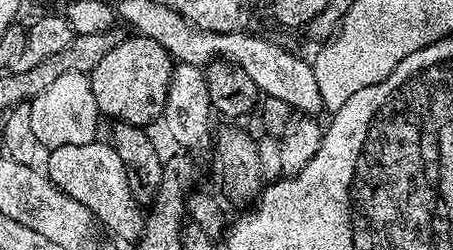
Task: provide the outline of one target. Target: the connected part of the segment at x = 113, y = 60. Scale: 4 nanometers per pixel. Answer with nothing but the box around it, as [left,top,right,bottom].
[88,35,175,127]

